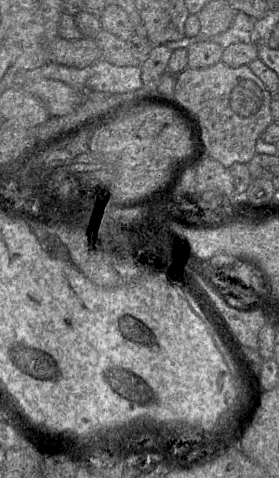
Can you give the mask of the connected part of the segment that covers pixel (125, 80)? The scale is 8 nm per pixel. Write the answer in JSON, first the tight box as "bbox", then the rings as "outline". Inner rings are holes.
{"bbox":[85,59,143,93],"outline":[[[100,59],[91,65],[85,91],[105,93],[136,92],[143,88],[141,66],[116,66]]]}

